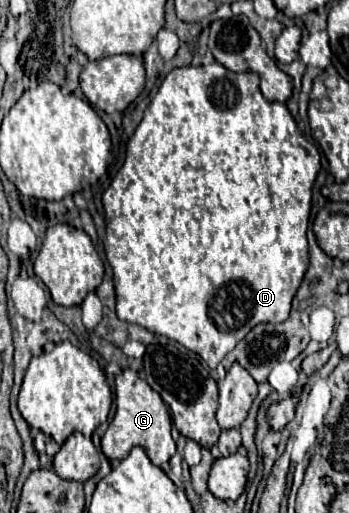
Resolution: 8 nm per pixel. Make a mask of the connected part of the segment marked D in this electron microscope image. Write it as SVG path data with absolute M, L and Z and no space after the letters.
M211 63L211 65L199 65L199 67L177 67L173 69L165 81L161 83L157 95L153 97L153 101L149 103L149 107L145 109L145 115L143 115L143 121L137 125L133 137L129 139L127 143L127 155L125 155L125 163L123 167L119 169L119 173L115 175L115 179L111 181L109 189L103 193L103 209L105 209L105 223L107 223L107 237L105 237L105 255L107 255L107 261L111 263L113 273L113 281L115 281L115 297L117 297L117 317L121 321L129 321L129 323L137 323L157 335L163 335L163 337L169 337L177 343L181 343L183 347L187 347L189 351L197 353L211 369L215 369L223 357L235 349L235 345L259 323L283 323L287 317L289 317L289 307L291 307L291 299L295 295L295 291L299 289L301 281L303 281L303 275L307 271L307 265L309 265L309 245L307 245L307 227L309 227L309 209L311 209L311 189L313 189L313 183L315 183L315 177L319 173L319 167L321 167L321 153L319 149L309 143L301 131L297 129L295 125L295 119L291 117L289 109L283 105L283 103L269 103L261 91L259 91L259 75L257 73L235 73L235 71L229 71L225 69L221 63Z

